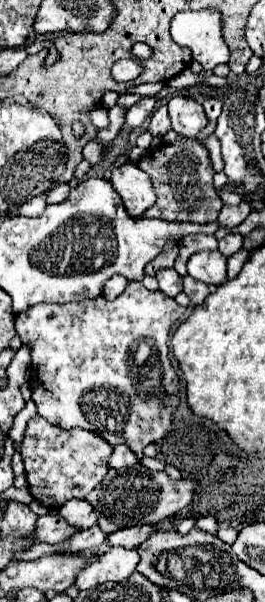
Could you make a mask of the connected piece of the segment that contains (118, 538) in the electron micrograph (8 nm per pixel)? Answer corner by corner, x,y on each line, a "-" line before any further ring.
142,524
142,526
130,526
130,528
122,528
118,532
112,532
106,536
108,546
122,546
122,548
136,548
140,546
148,536
152,534
152,526

